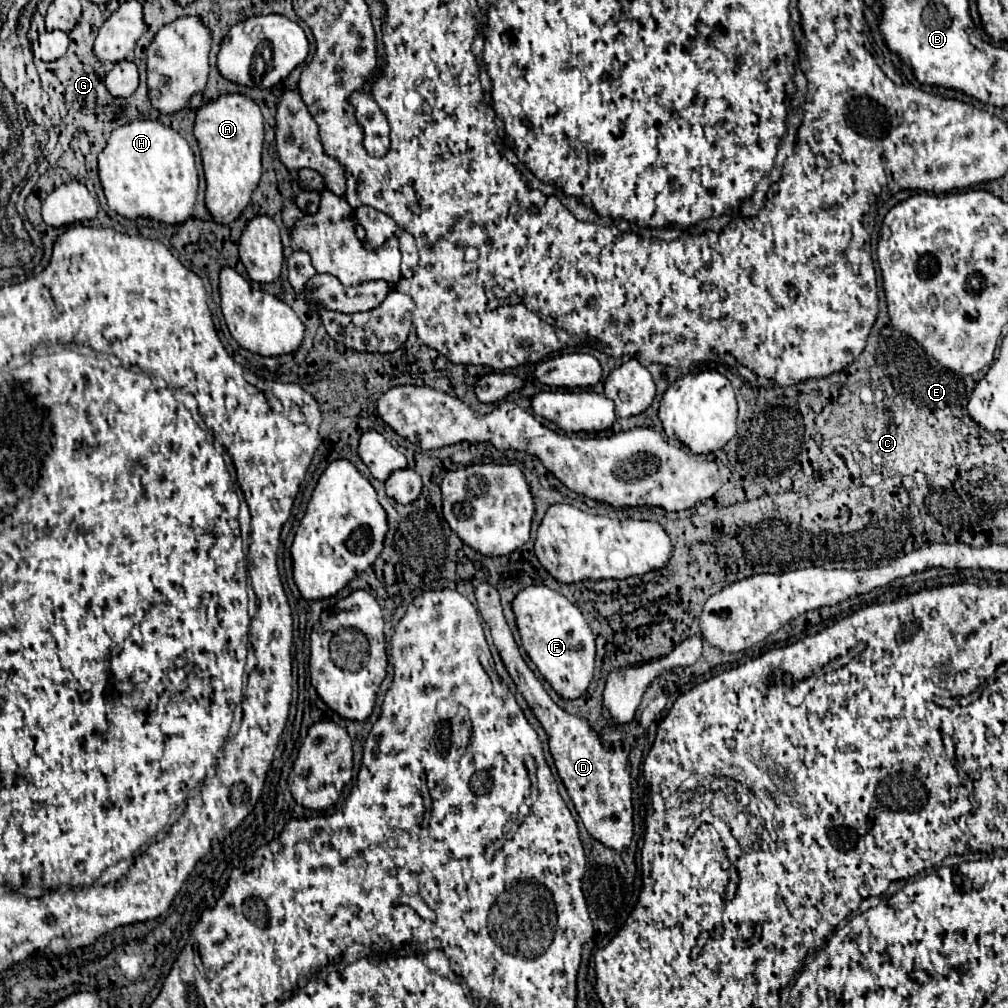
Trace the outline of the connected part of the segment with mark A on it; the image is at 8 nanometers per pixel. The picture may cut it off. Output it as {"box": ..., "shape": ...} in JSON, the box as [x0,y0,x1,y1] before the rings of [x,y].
{"box":[194,94,264,224],"shape":[[[222,94],[216,100],[202,104],[196,110],[194,136],[200,144],[202,164],[206,174],[206,208],[214,216],[216,222],[228,224],[242,214],[242,210],[250,202],[250,194],[254,192],[262,166],[262,142],[264,142],[264,126],[262,112],[258,104],[244,94]]]}

